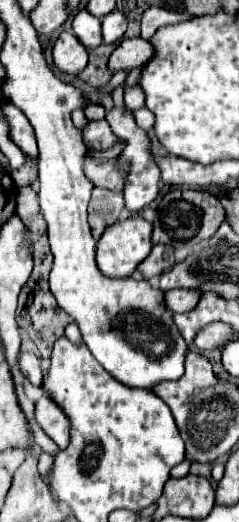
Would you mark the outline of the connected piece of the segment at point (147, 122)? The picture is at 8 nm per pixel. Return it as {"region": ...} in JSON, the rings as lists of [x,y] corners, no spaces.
{"region":[[[147,107],[137,109],[137,111],[133,111],[133,113],[135,113],[135,121],[137,121],[137,125],[139,125],[141,129],[149,131],[149,129],[153,127],[153,123],[155,123],[155,115],[153,115]]]}

